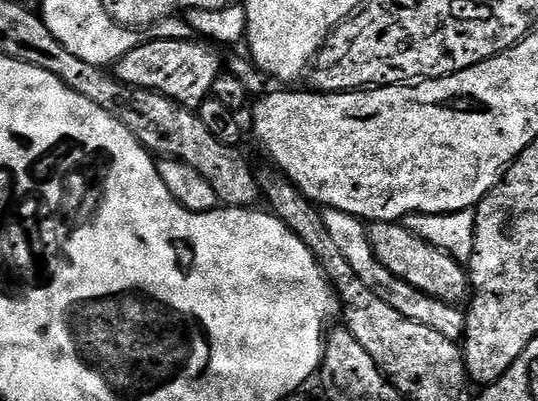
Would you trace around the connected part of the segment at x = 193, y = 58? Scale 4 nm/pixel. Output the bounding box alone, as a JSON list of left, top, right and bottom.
[115,39,223,111]

